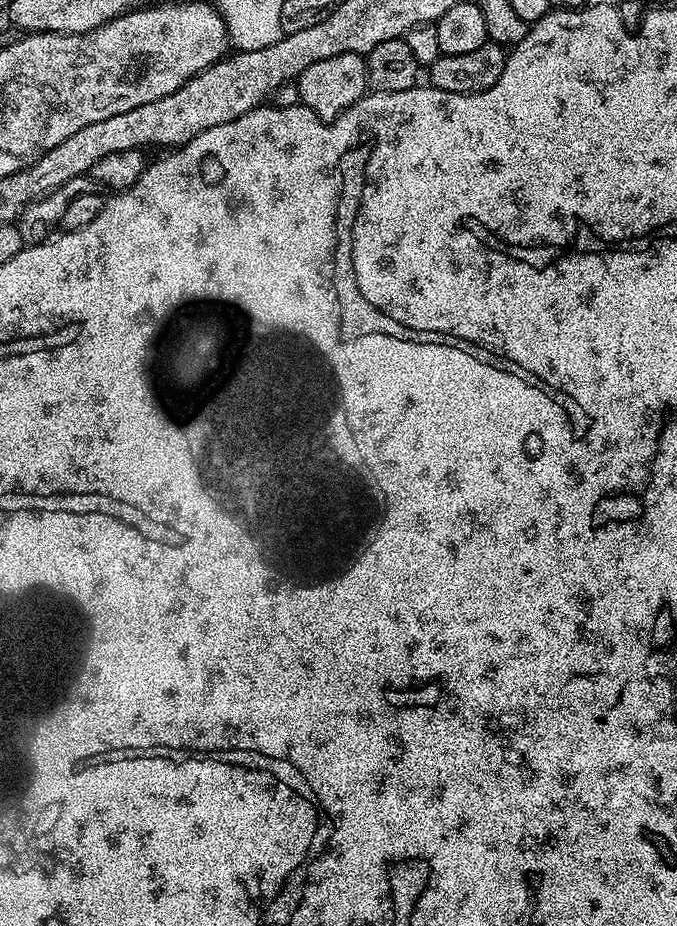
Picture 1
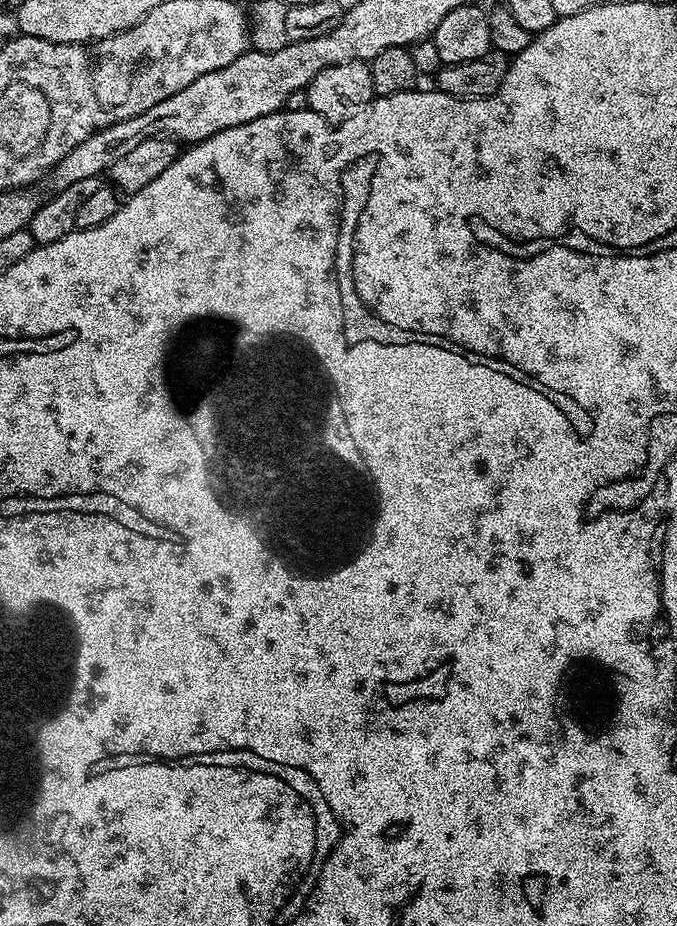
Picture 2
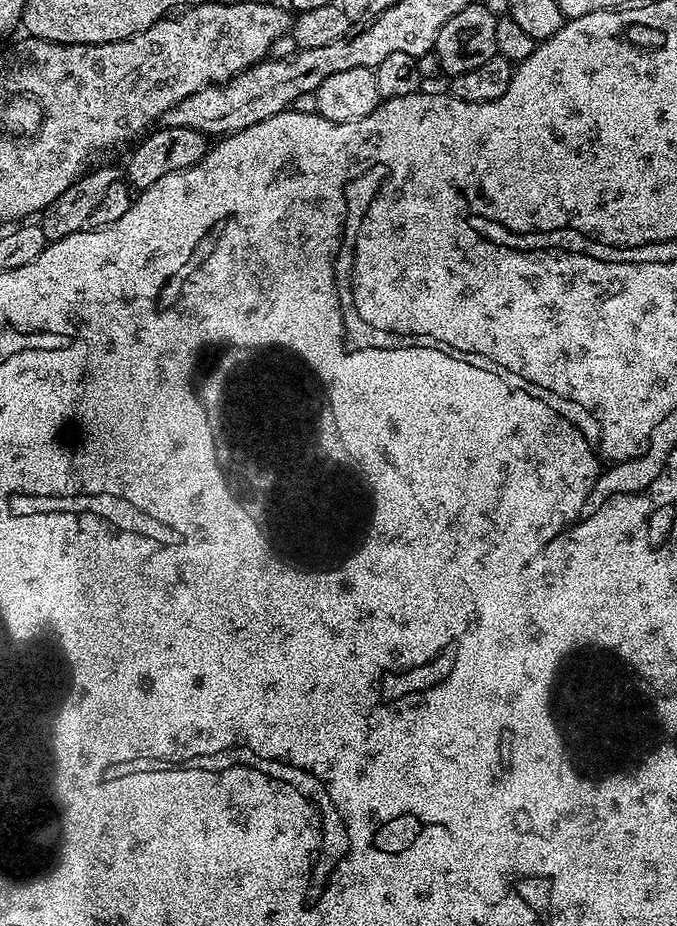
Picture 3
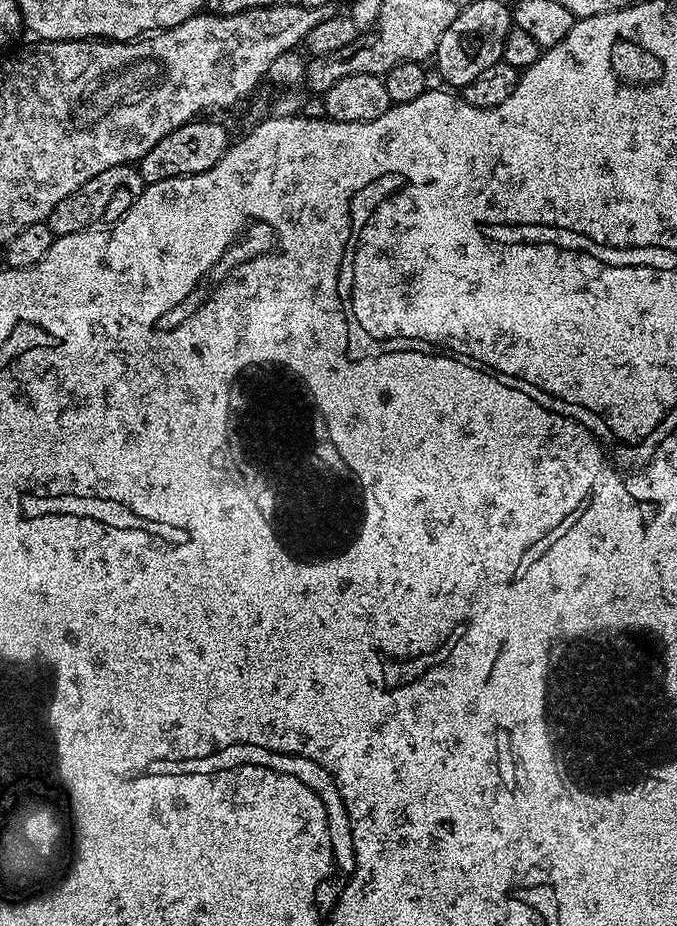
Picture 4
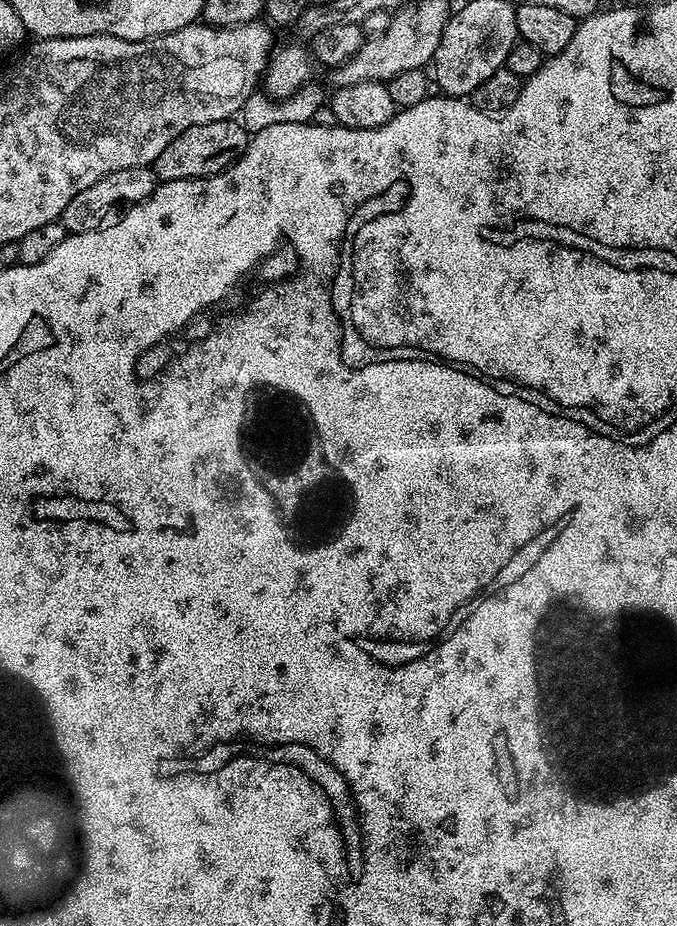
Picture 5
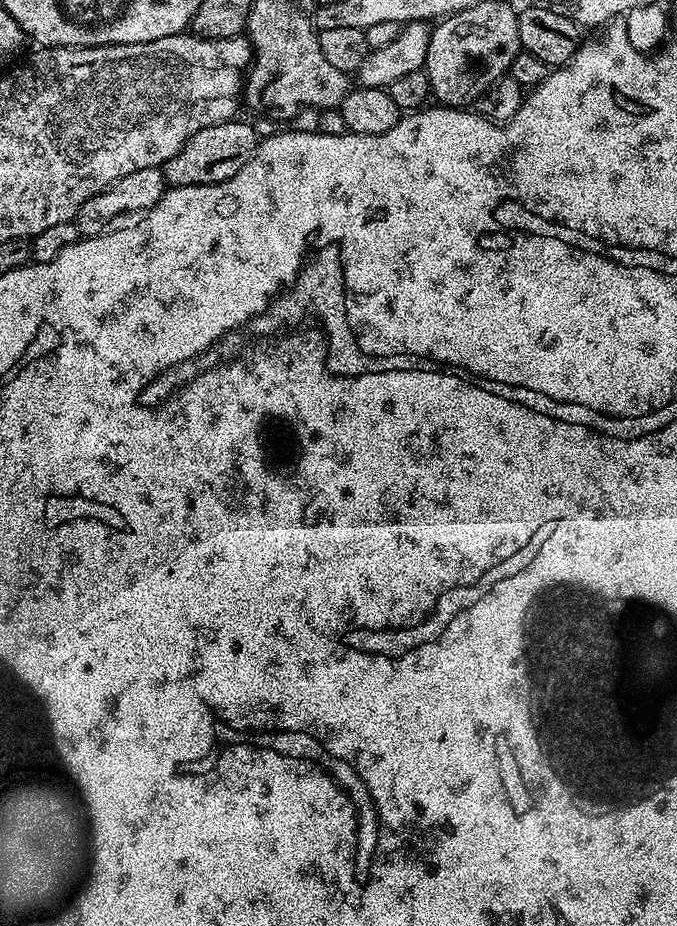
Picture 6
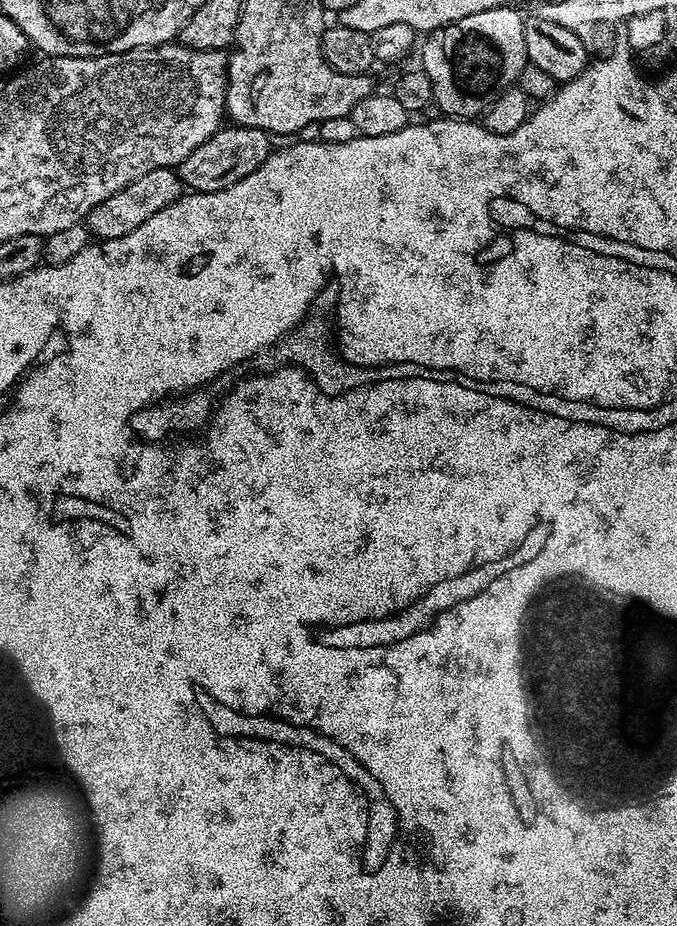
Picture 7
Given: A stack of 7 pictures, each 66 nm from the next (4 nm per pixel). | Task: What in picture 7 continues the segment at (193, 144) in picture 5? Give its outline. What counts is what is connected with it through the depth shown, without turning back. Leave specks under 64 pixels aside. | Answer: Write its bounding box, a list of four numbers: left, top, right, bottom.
[179,126,274,192]

